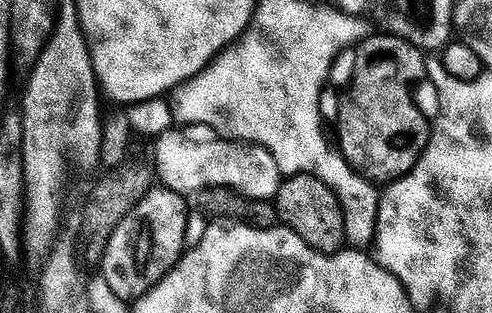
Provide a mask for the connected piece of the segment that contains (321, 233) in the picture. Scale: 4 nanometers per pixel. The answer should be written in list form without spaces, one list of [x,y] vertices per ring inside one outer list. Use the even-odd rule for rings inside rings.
[[[296,174],[278,183],[273,199],[277,219],[318,254],[338,254],[345,246],[343,210],[335,194],[308,174]]]

